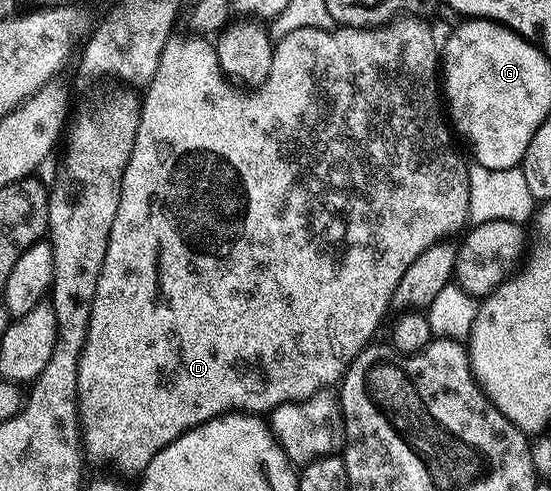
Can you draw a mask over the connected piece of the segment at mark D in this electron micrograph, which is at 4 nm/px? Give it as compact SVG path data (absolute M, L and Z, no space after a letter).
M398 16L381 26L365 26L352 28L351 26L338 26L328 30L320 28L296 28L296 32L288 32L288 36L277 39L272 56L272 68L268 76L258 86L243 88L226 77L226 73L218 63L218 51L215 43L209 37L199 36L194 32L179 33L170 37L164 44L164 52L160 52L160 64L156 64L154 78L149 86L145 87L141 95L142 115L136 132L136 140L132 144L132 152L128 164L124 168L124 176L120 184L120 196L116 208L116 220L112 220L112 232L108 236L108 252L104 252L104 264L100 268L100 276L96 280L96 296L92 300L92 312L86 329L84 348L78 365L78 424L82 431L82 448L87 463L95 462L98 466L107 466L115 475L134 474L141 475L148 468L152 456L160 452L168 444L172 444L186 430L193 426L204 424L208 420L218 418L222 414L231 412L245 412L258 414L269 412L285 402L302 402L314 394L320 394L337 387L346 369L351 366L361 350L371 345L378 325L386 318L386 313L392 310L394 293L400 284L400 276L408 272L408 264L416 260L428 248L437 246L439 242L449 239L449 234L461 231L468 222L468 162L458 155L454 142L450 139L451 127L448 125L447 115L444 113L443 103L440 101L440 42L434 39L430 26L418 16Z

